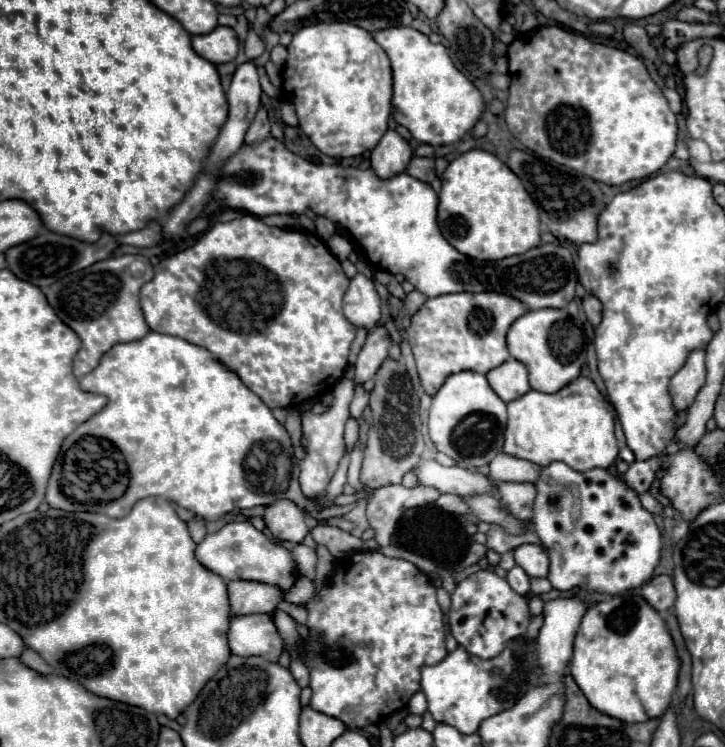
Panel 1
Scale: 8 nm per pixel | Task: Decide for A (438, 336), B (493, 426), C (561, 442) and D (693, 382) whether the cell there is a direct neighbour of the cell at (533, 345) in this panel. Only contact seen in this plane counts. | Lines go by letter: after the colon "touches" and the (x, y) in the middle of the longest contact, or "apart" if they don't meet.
A: touches (507, 332)
B: apart
C: touches (558, 389)
D: apart

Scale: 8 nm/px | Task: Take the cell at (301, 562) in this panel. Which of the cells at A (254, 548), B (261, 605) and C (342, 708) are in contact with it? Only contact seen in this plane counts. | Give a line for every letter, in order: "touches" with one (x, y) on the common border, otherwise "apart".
A: touches (293, 560)
B: apart
C: touches (306, 577)

